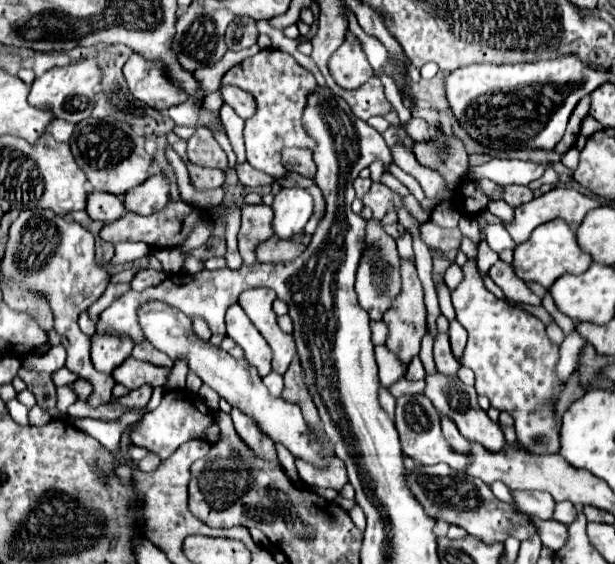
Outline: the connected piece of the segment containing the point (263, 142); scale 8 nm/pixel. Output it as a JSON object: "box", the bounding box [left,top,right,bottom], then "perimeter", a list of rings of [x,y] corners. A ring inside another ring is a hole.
{"box":[222,49,316,177],"perimeter":[[[262,49],[254,57],[234,65],[224,75],[222,83],[234,83],[236,87],[246,89],[256,101],[256,113],[246,119],[244,127],[246,159],[254,169],[260,169],[272,177],[282,177],[286,173],[280,163],[280,151],[284,147],[314,147],[314,141],[310,141],[302,129],[302,109],[310,89],[316,87],[316,79],[310,71],[300,67],[292,55],[278,49]]]}

